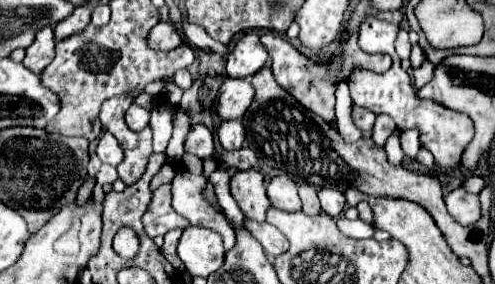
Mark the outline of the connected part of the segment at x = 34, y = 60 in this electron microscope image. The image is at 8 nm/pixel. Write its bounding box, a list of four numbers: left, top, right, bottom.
[23,27,55,73]

